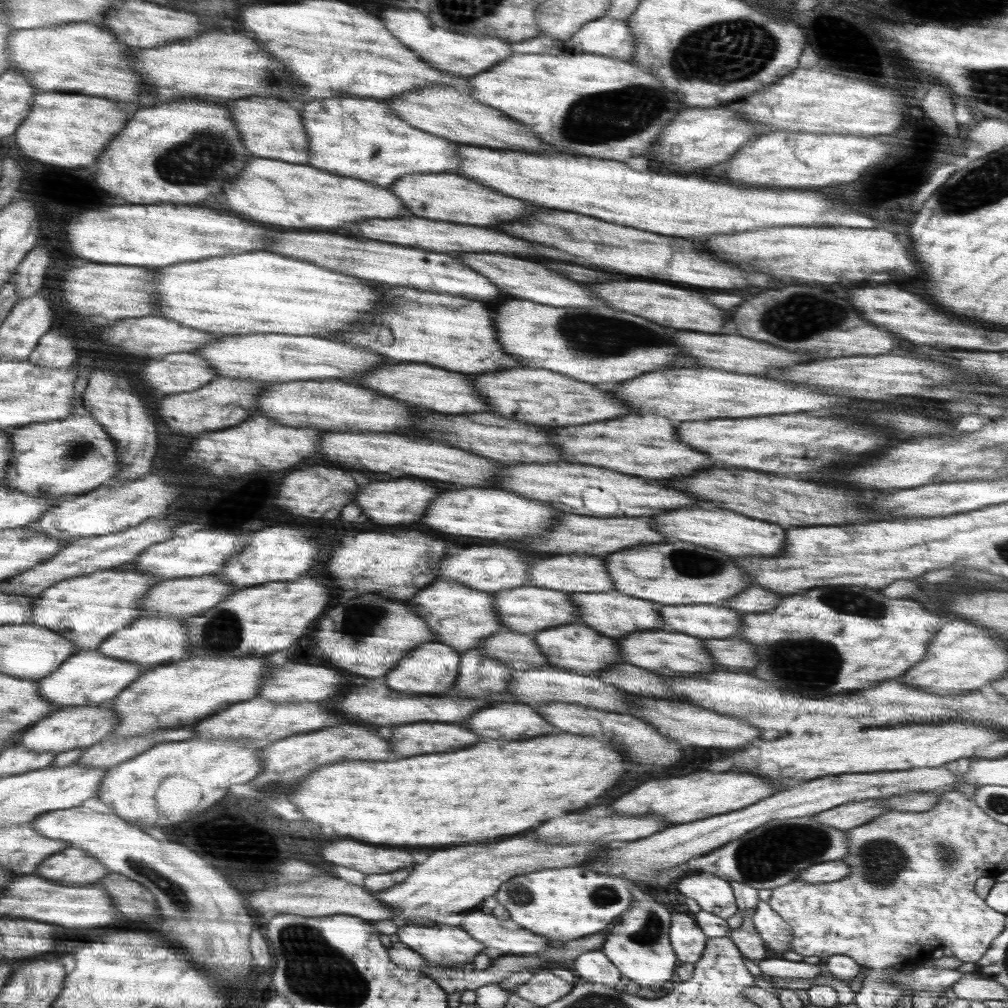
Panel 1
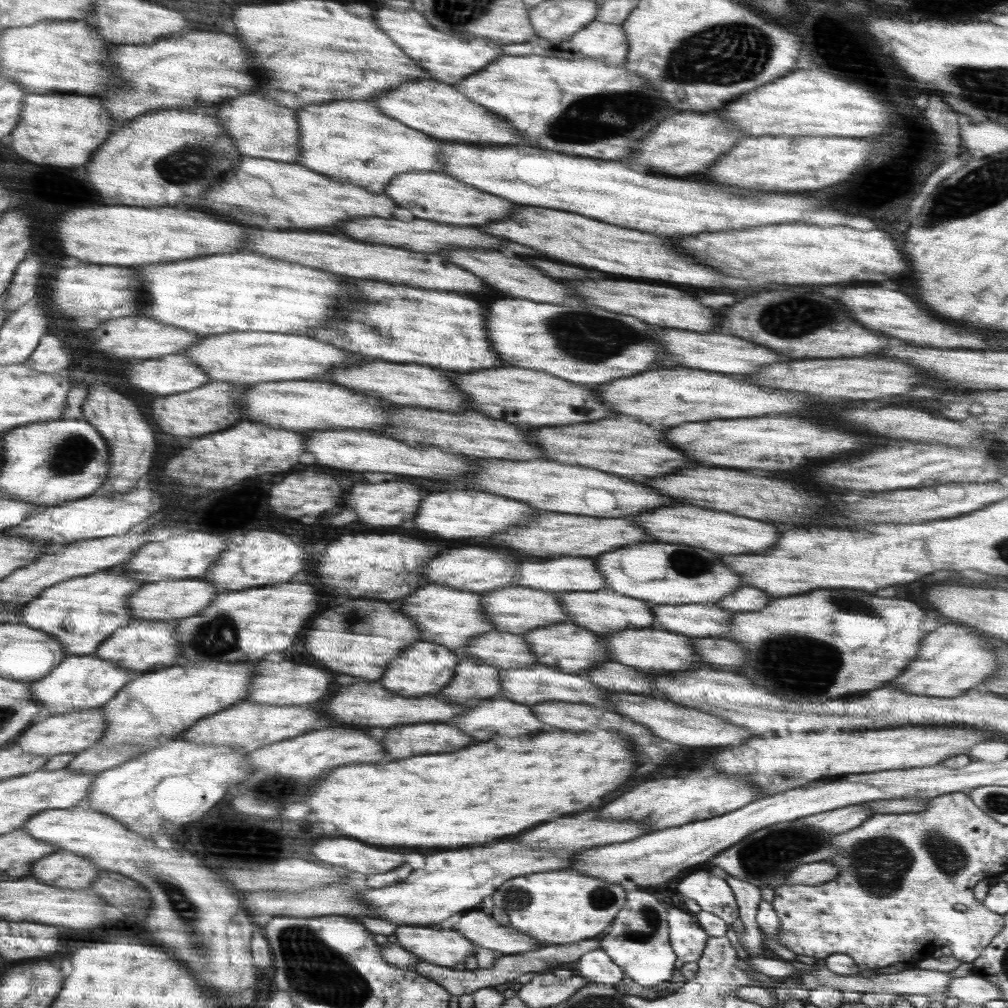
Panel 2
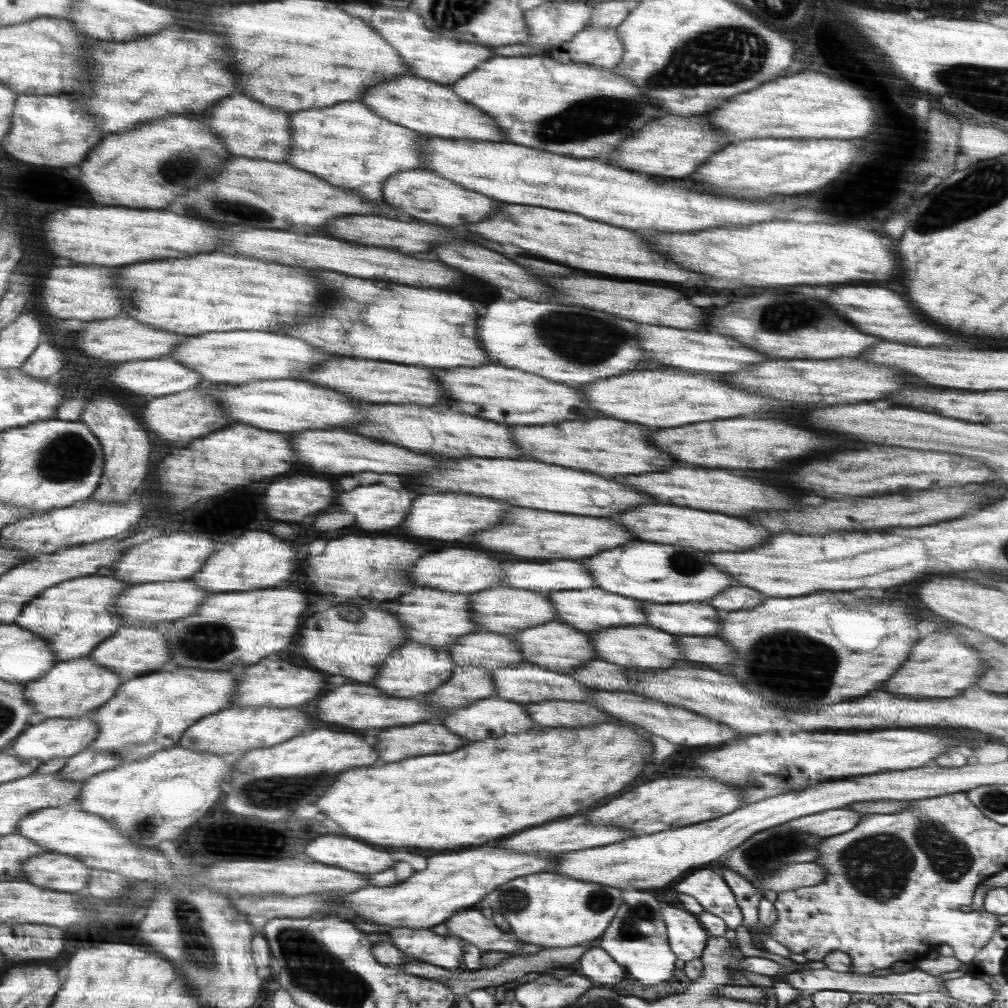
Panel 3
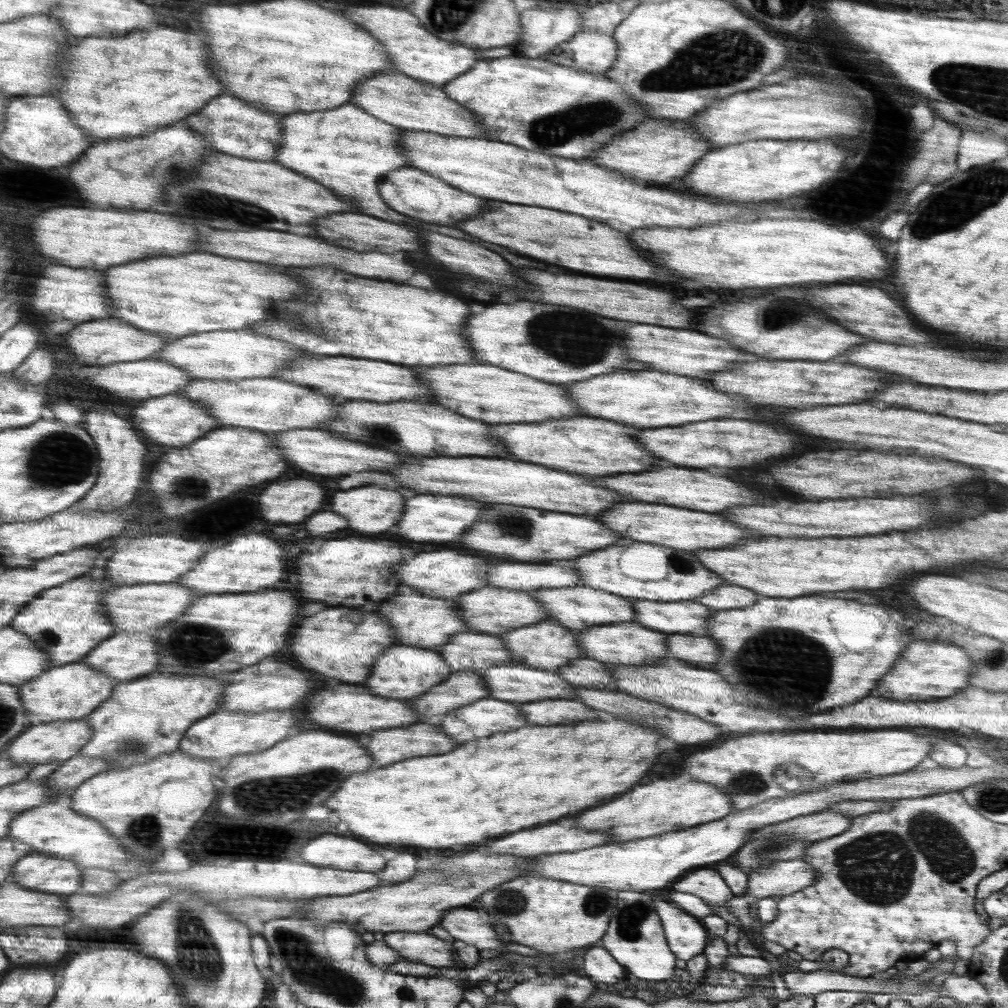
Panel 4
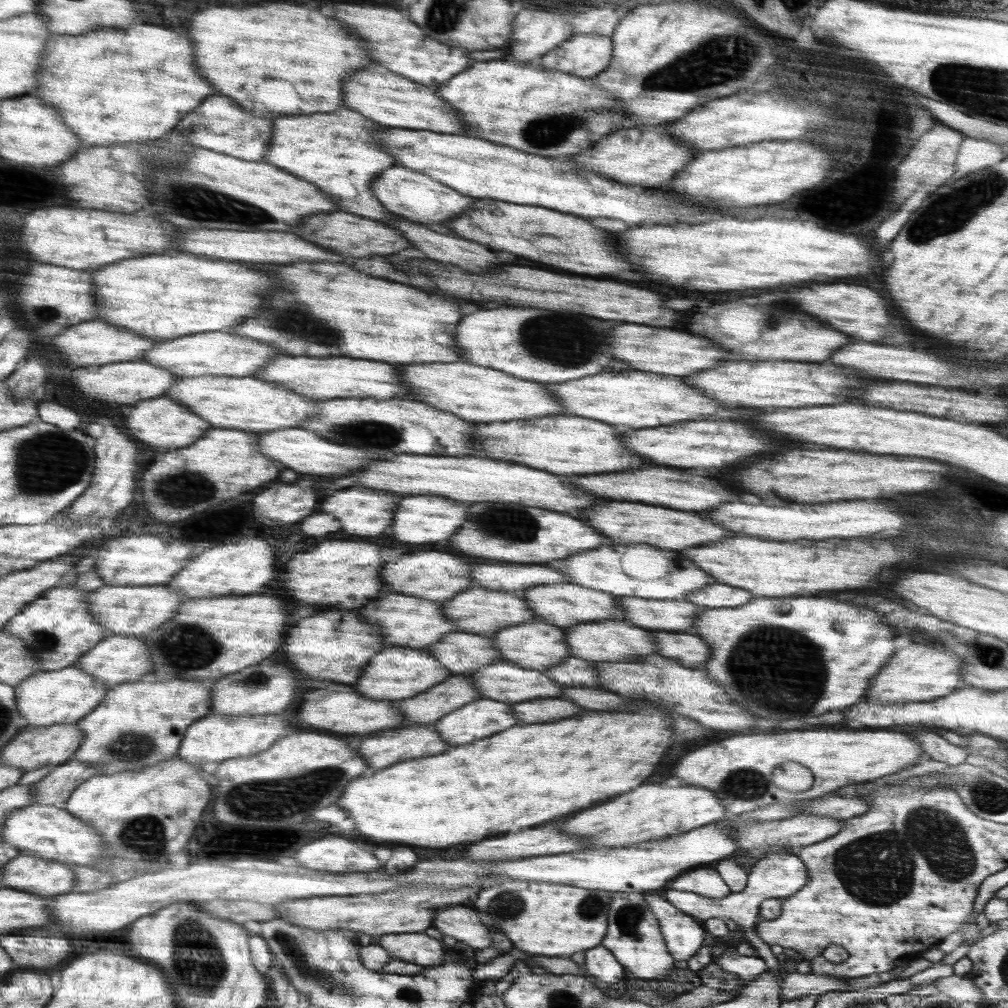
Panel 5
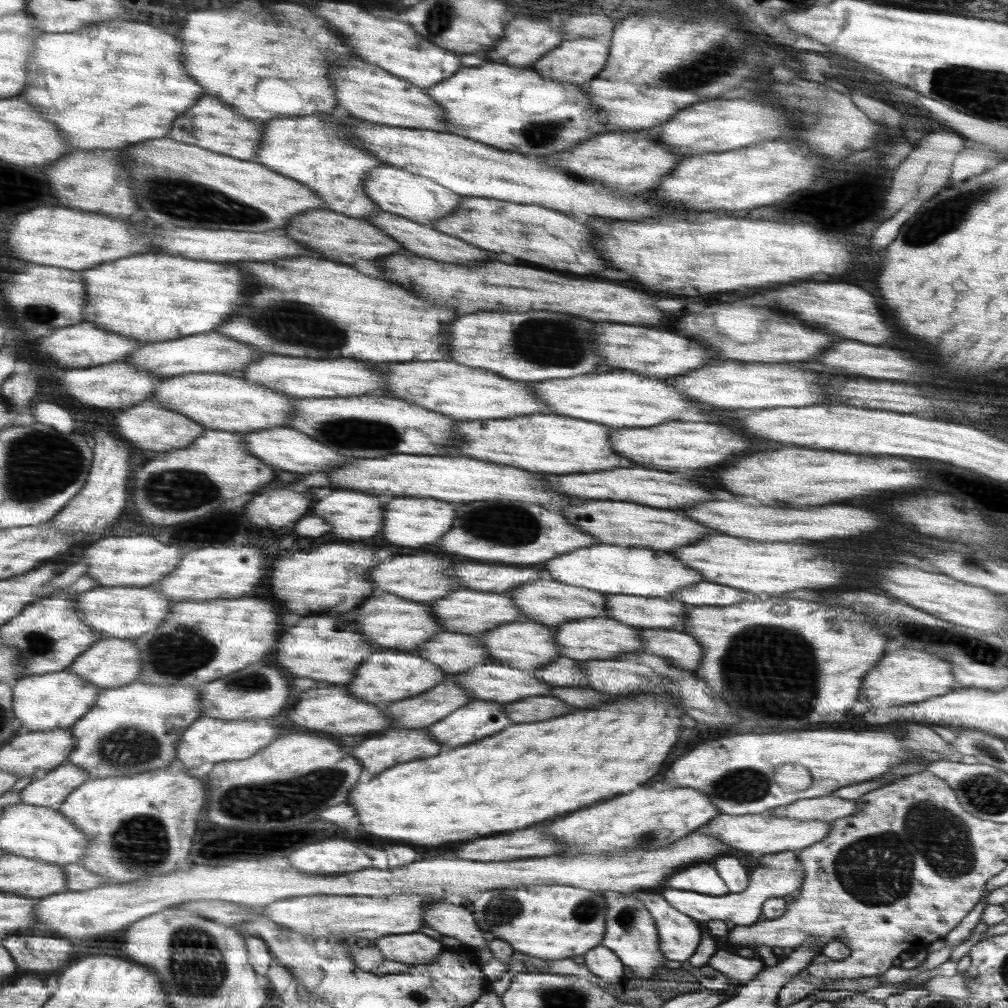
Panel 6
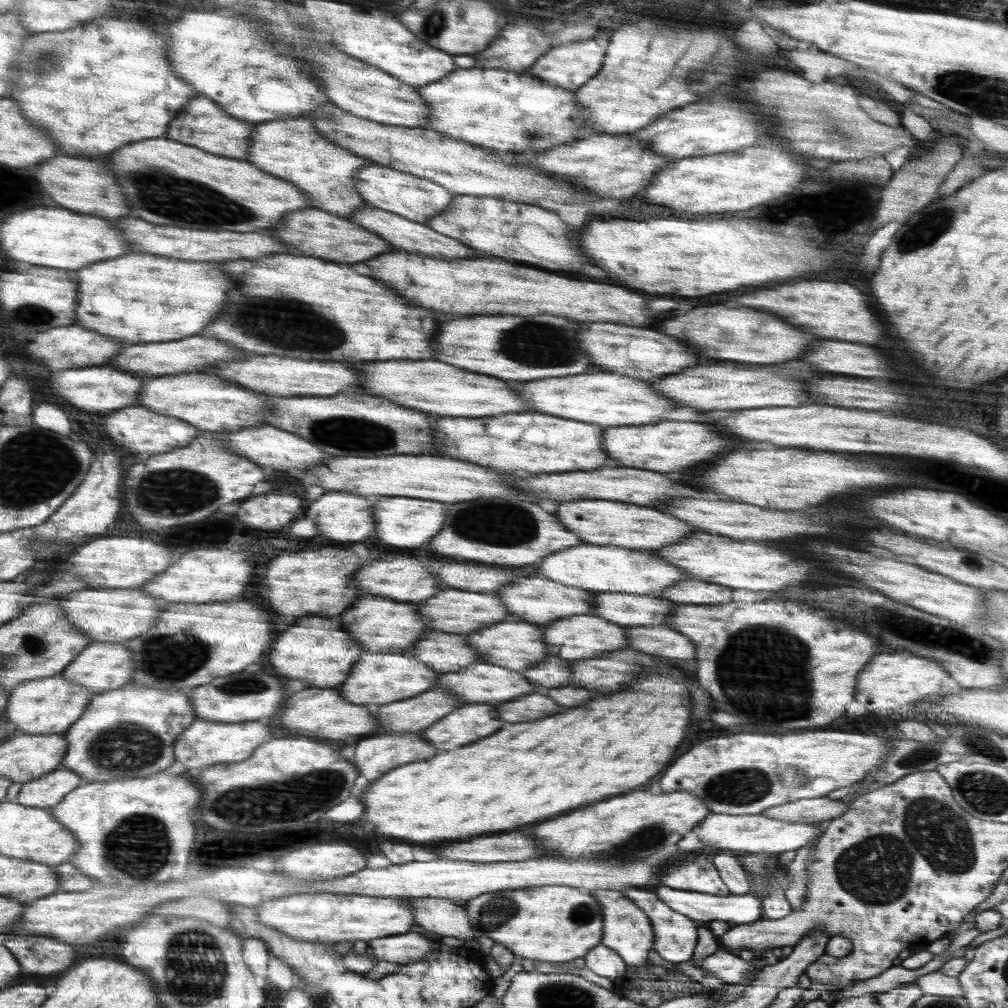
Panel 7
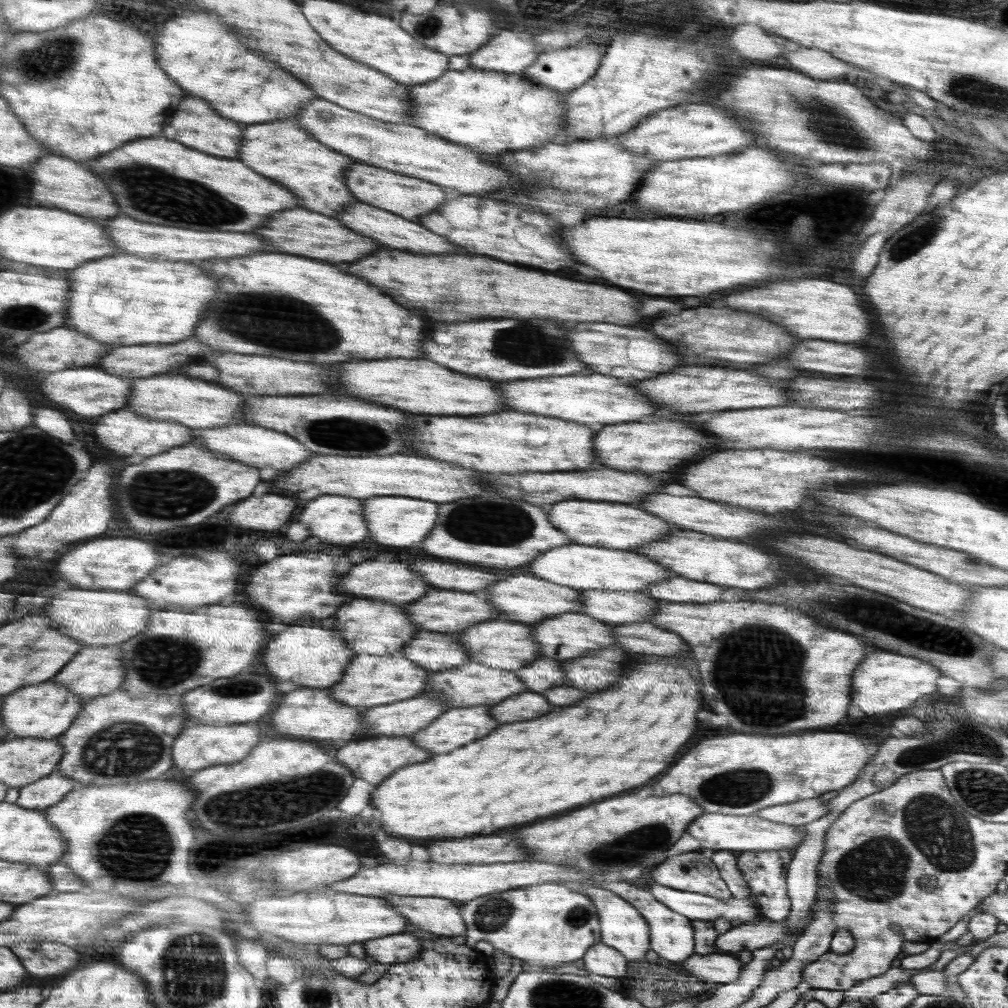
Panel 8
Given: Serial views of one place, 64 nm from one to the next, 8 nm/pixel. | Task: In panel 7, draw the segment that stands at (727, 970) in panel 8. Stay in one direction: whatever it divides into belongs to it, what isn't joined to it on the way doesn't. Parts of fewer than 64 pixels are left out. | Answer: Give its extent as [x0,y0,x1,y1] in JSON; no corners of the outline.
[692,950,760,984]

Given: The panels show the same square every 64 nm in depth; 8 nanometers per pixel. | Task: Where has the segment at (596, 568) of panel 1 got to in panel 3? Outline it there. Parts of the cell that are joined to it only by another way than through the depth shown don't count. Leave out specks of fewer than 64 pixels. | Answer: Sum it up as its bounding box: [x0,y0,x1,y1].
[502,560,594,590]

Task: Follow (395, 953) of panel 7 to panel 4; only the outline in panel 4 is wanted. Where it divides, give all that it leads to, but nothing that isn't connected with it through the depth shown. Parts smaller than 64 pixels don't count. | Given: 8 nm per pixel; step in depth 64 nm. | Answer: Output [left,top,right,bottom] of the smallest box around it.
[384,932,454,966]

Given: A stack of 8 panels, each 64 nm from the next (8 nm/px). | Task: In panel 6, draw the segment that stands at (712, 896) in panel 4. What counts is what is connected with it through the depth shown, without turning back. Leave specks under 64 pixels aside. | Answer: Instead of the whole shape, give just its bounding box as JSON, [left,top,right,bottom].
[666,862,729,896]

